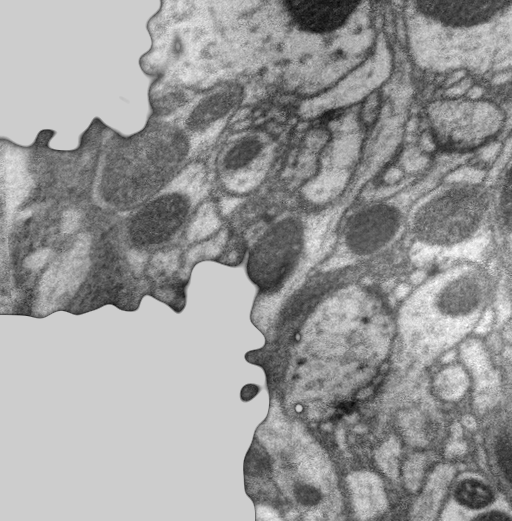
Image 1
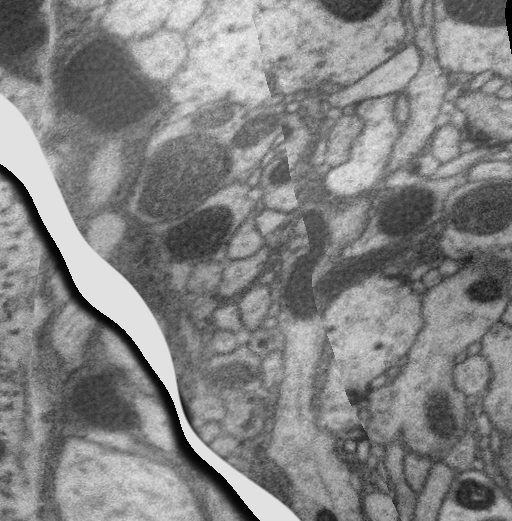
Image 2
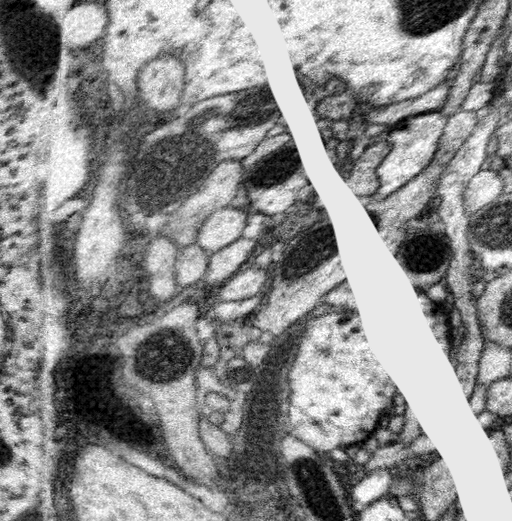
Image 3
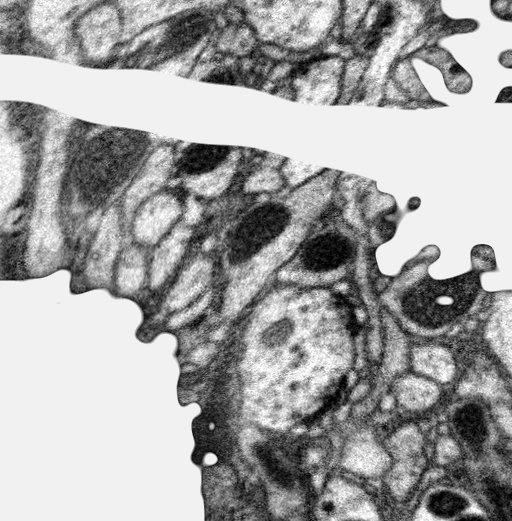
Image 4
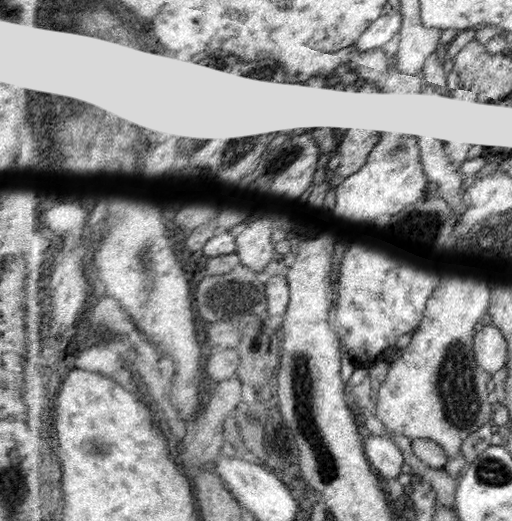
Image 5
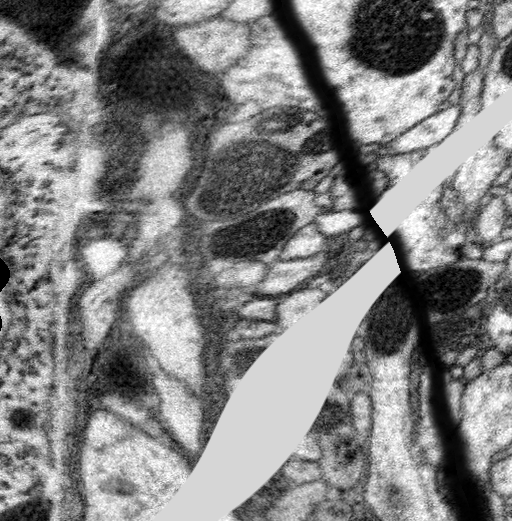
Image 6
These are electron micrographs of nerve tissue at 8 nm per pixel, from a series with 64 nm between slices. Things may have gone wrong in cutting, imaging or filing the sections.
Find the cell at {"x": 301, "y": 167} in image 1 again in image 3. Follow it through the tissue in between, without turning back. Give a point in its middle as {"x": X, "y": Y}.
{"x": 362, "y": 182}

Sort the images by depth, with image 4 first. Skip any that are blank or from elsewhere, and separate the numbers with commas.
4, 3, 1, 2, 6, 5

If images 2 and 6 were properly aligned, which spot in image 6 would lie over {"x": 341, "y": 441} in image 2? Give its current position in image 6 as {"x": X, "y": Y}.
{"x": 435, "y": 479}

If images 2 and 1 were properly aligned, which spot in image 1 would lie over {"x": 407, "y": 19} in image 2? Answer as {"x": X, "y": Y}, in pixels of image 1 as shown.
{"x": 380, "y": 24}

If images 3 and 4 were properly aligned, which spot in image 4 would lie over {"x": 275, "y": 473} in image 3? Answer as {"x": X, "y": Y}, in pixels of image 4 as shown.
{"x": 234, "y": 455}

